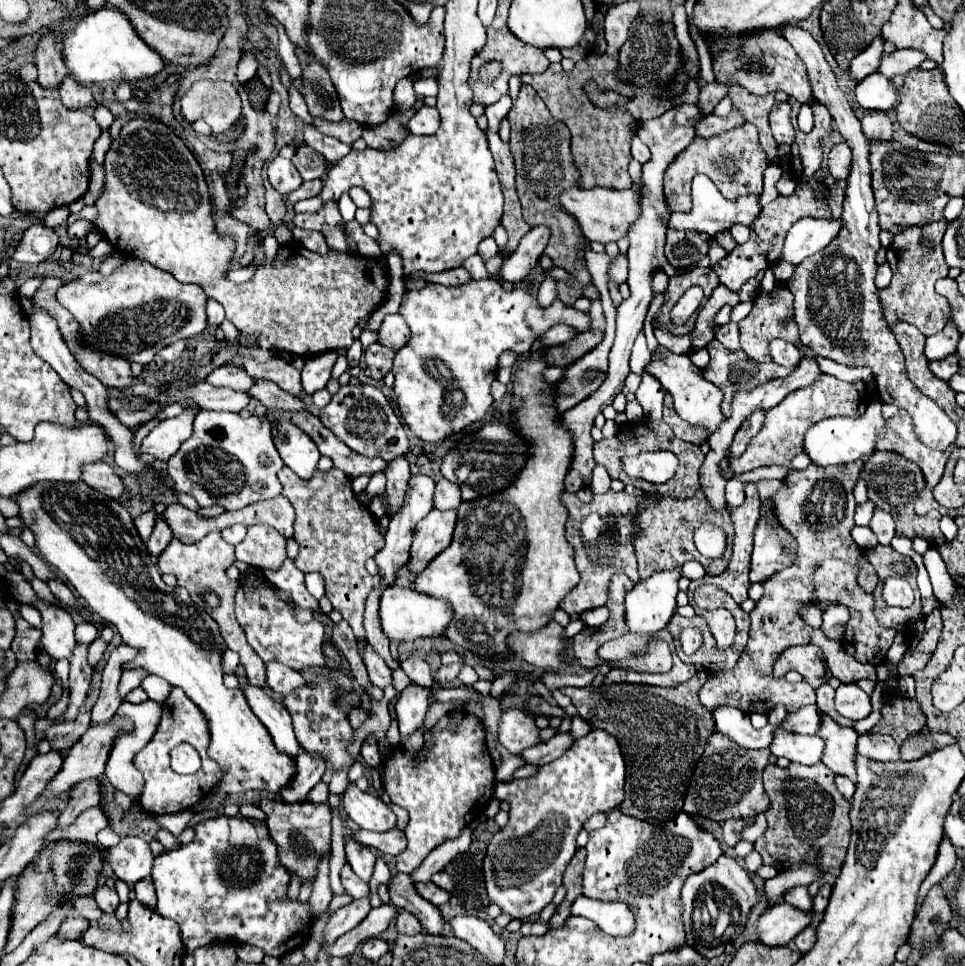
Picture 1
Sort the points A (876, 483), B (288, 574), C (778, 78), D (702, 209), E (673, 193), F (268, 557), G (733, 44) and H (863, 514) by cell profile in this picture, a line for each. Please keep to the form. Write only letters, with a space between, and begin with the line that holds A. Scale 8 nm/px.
A
B
C G
D
E
F
H

